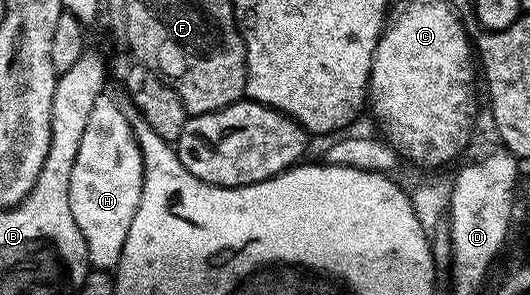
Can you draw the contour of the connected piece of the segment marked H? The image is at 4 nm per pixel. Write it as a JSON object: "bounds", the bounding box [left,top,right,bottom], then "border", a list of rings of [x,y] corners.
{"bounds":[68,95,144,270],"border":[[[104,95],[96,99],[88,127],[84,127],[84,136],[80,141],[80,151],[76,151],[76,167],[72,167],[72,183],[68,187],[68,207],[72,207],[72,219],[84,235],[88,247],[88,259],[96,269],[113,270],[124,251],[124,239],[128,239],[128,230],[132,228],[132,219],[136,219],[136,207],[140,207],[140,195],[144,187],[144,167],[140,147],[134,138],[134,126],[131,118],[110,98]]]}

